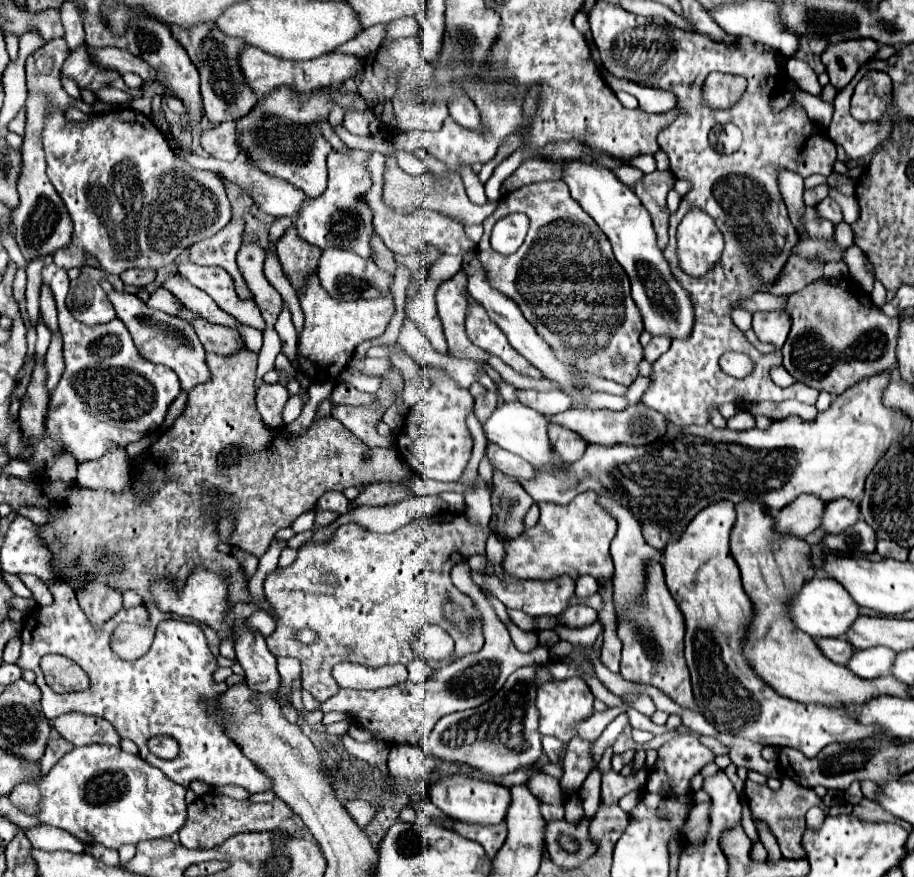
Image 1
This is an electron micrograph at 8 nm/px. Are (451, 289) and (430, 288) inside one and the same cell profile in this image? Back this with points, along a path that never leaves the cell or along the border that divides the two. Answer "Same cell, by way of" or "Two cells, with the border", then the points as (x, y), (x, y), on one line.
Two cells, with the border (440, 282), (435, 293), (435, 307), (438, 318), (440, 319), (442, 325), (443, 333), (445, 334), (446, 342), (448, 343), (448, 355)

